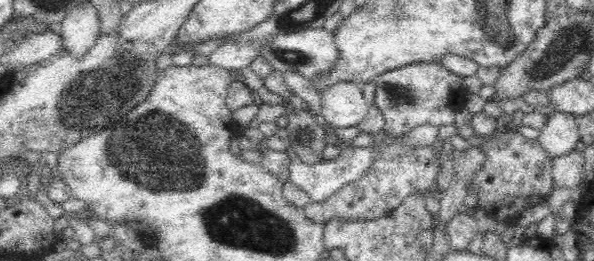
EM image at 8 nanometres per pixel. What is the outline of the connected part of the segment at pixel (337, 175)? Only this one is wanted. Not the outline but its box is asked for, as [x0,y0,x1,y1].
[288,147,376,203]

